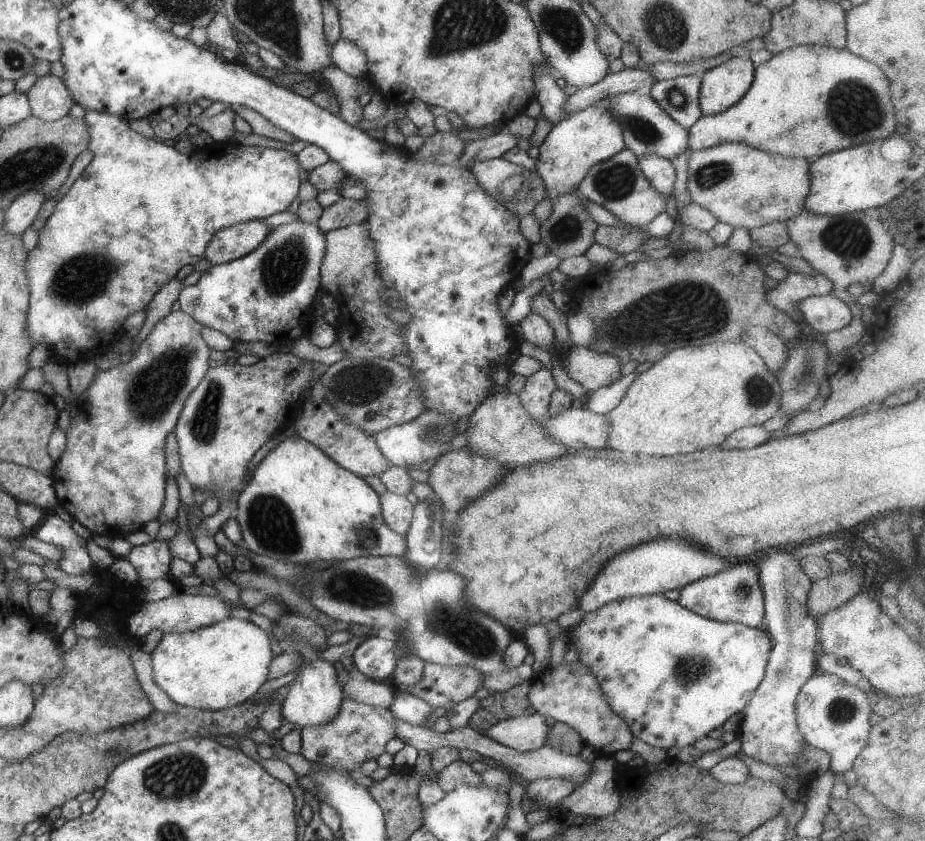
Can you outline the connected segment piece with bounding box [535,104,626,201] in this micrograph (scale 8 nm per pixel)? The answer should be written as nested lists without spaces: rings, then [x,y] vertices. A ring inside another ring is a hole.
[[[603,104],[589,106],[570,114],[566,120],[552,127],[547,138],[544,138],[539,146],[539,157],[535,162],[535,169],[543,178],[547,197],[553,201],[558,196],[576,193],[580,182],[584,180],[584,176],[594,164],[612,158],[614,154],[622,152],[625,148],[622,126],[618,124],[618,120]]]

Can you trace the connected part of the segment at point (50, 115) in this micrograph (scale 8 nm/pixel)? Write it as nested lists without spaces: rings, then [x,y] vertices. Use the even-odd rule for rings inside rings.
[[[52,74],[38,77],[27,92],[27,96],[32,115],[41,118],[44,122],[54,122],[64,118],[75,103],[64,81]]]

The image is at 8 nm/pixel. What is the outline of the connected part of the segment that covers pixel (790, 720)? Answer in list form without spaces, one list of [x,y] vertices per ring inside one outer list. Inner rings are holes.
[[[784,548],[756,560],[754,566],[762,587],[765,608],[763,629],[771,637],[772,650],[764,678],[743,710],[737,738],[740,738],[741,751],[746,756],[780,769],[787,764],[794,765],[794,760],[804,752],[806,744],[798,728],[796,697],[804,683],[818,672],[818,628],[815,618],[806,608],[813,581],[802,570],[800,559]]]

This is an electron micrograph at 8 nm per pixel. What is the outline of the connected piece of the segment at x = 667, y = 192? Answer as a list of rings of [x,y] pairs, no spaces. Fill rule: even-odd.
[[[656,154],[638,156],[638,162],[640,170],[648,178],[652,188],[656,188],[660,192],[660,196],[670,198],[673,195],[674,182],[677,179],[673,162],[662,156],[656,156]]]

